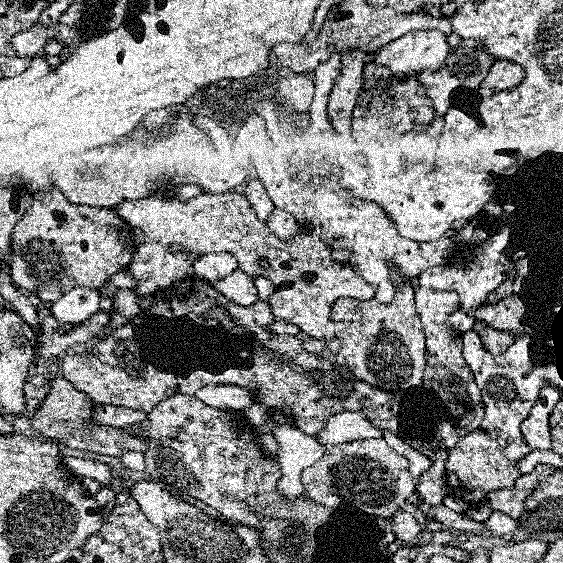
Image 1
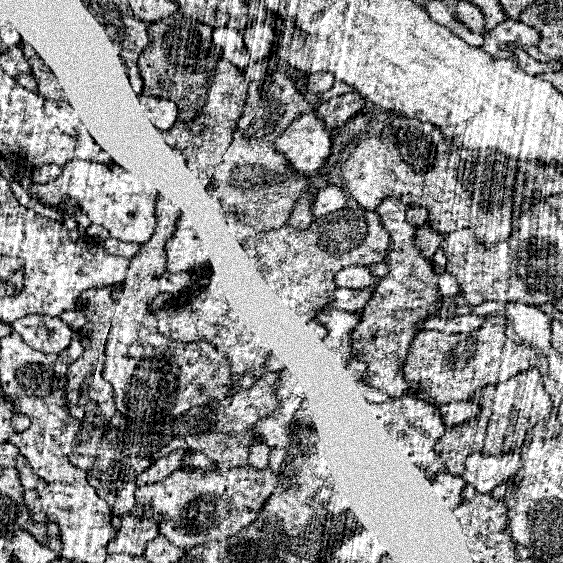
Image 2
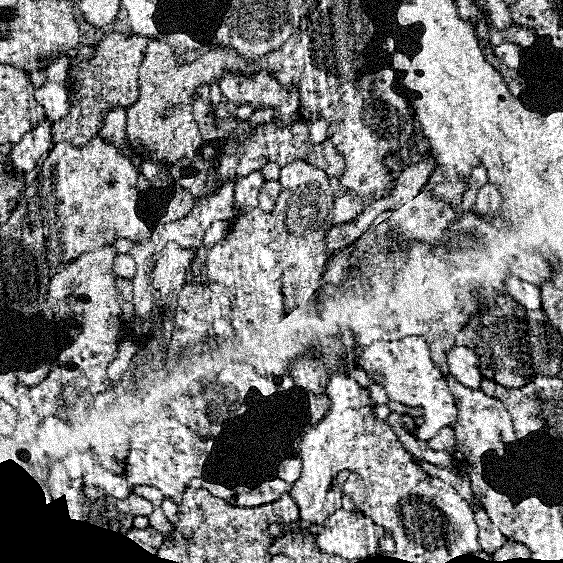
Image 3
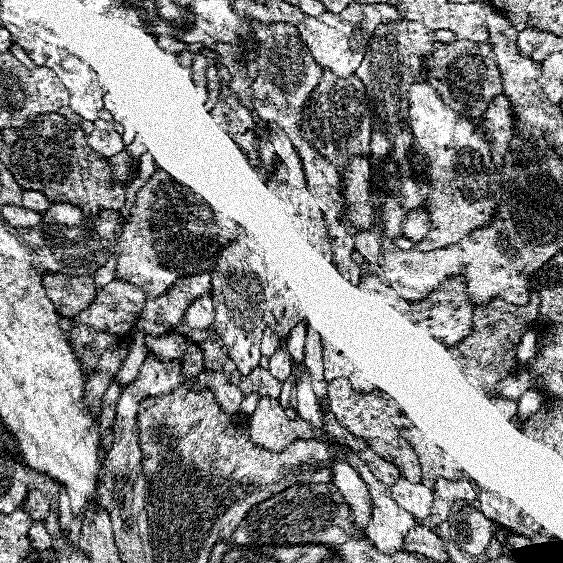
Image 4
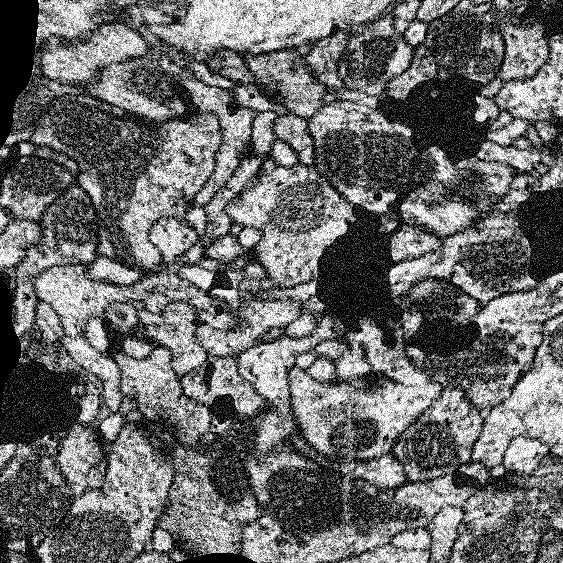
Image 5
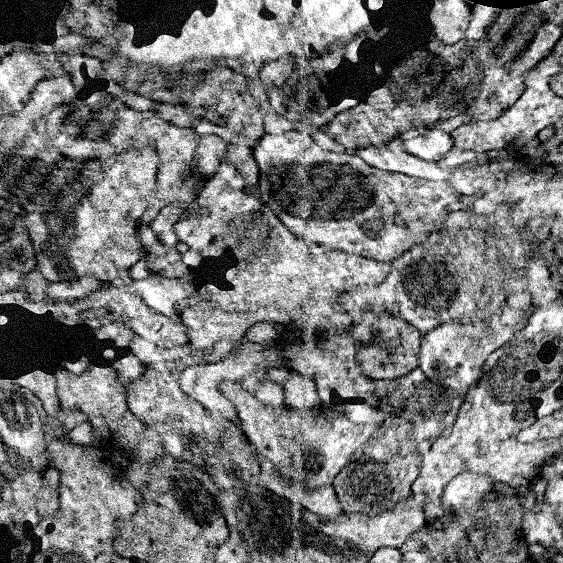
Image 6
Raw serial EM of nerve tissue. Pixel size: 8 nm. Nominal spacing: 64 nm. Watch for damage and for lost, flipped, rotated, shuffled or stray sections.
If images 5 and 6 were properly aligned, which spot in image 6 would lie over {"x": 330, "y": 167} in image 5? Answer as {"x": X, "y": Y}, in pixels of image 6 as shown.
{"x": 275, "y": 197}

